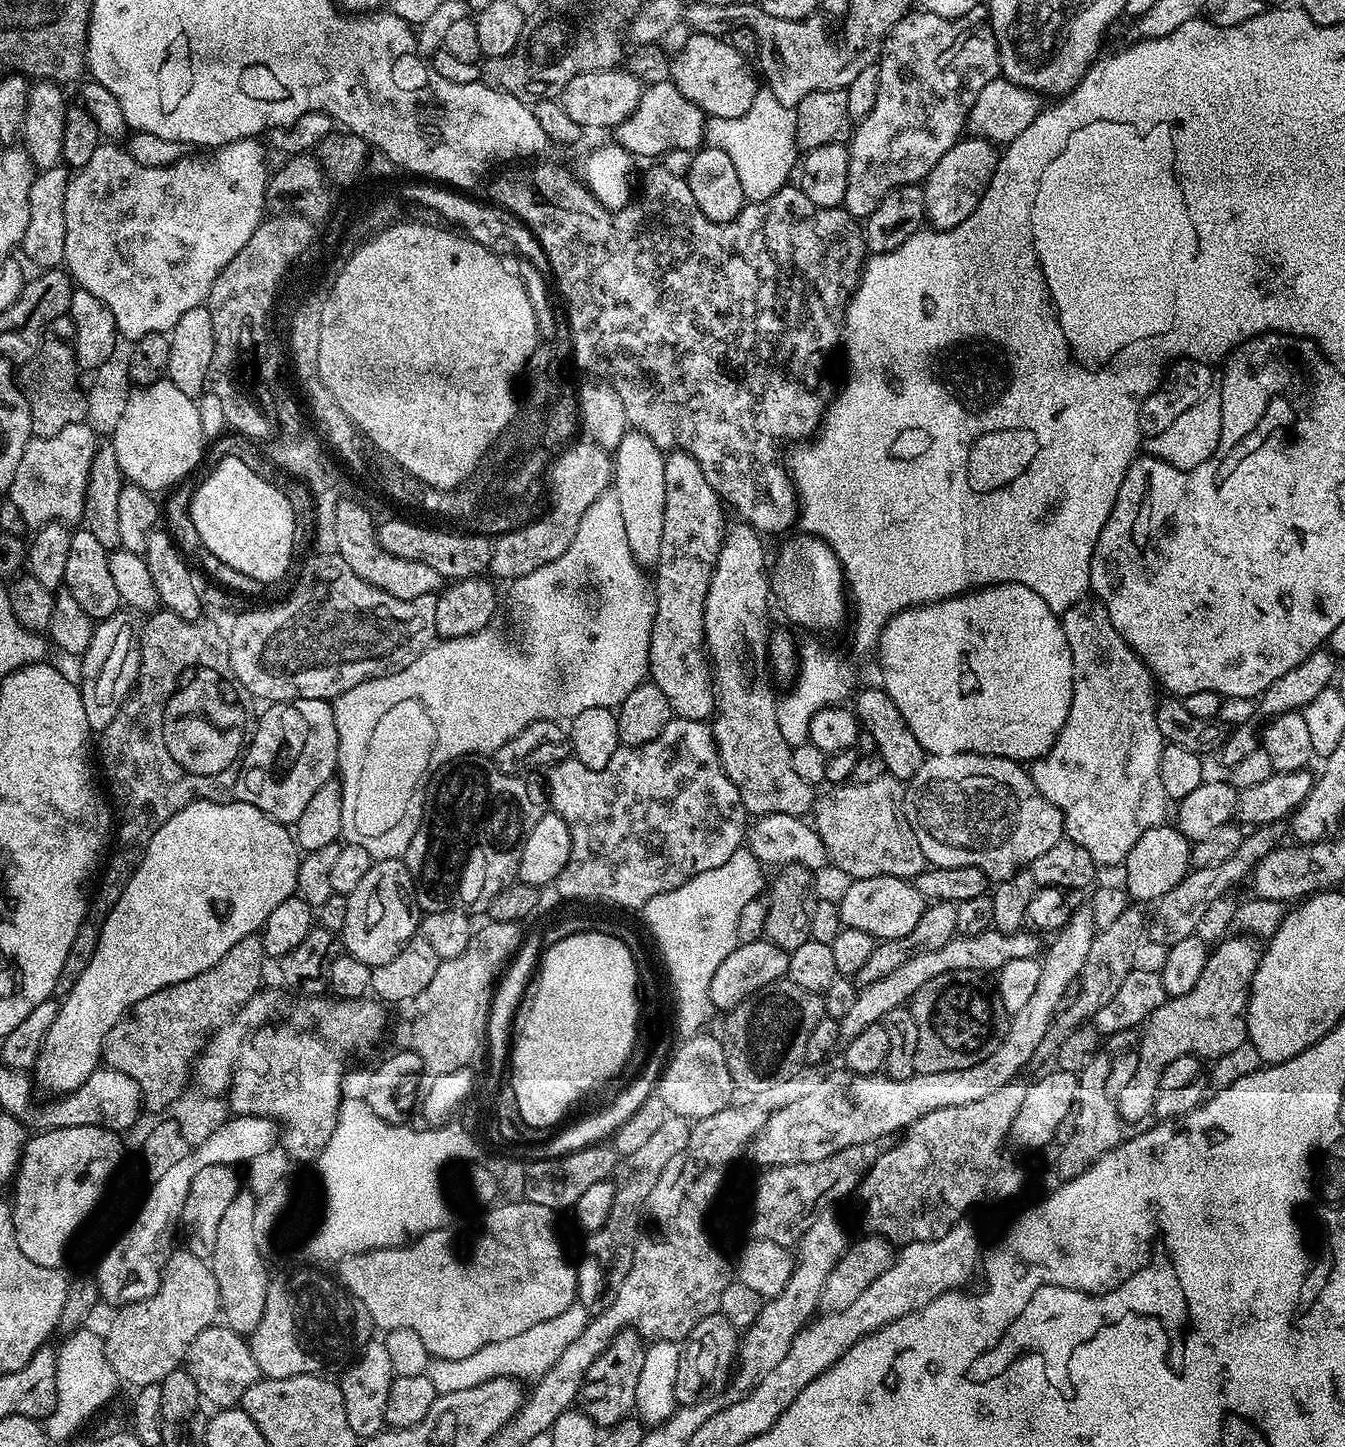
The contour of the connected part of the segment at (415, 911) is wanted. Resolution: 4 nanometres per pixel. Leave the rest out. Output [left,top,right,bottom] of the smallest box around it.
[340,860,420,968]

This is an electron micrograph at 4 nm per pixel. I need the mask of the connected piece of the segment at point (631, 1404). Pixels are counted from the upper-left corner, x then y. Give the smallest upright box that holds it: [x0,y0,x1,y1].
[578,1328,646,1429]

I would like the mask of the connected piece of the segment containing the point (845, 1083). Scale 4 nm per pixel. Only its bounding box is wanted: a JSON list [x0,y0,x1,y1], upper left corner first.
[750,906,1095,1168]

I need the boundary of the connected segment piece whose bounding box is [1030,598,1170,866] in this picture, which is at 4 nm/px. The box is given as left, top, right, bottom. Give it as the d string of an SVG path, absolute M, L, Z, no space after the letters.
M1085 598L1078 601L1074 606L1070 606L1070 610L1062 613L1062 623L1064 633L1066 634L1066 642L1070 646L1070 658L1072 659L1070 714L1066 714L1066 722L1060 727L1060 733L1051 750L1046 755L1041 756L1039 760L1031 761L1030 775L1034 786L1042 794L1042 798L1049 800L1051 804L1063 813L1064 830L1067 839L1073 840L1078 846L1082 846L1082 850L1087 850L1090 858L1094 858L1097 866L1103 864L1123 865L1126 854L1130 854L1130 850L1134 850L1134 842L1138 842L1138 838L1142 838L1142 834L1146 834L1146 830L1154 830L1159 824L1165 823L1167 816L1164 815L1167 812L1169 815L1170 812L1168 795L1166 794L1166 790L1162 790L1162 774L1158 774L1158 762L1162 758L1162 750L1166 742L1158 730L1158 718L1156 717L1156 706L1158 703L1156 692L1158 693L1158 685L1156 677L1142 663L1136 649L1132 648L1128 644L1128 641L1122 638L1122 634L1118 630L1114 630L1110 618L1106 614L1106 610L1100 605L1099 600Z

